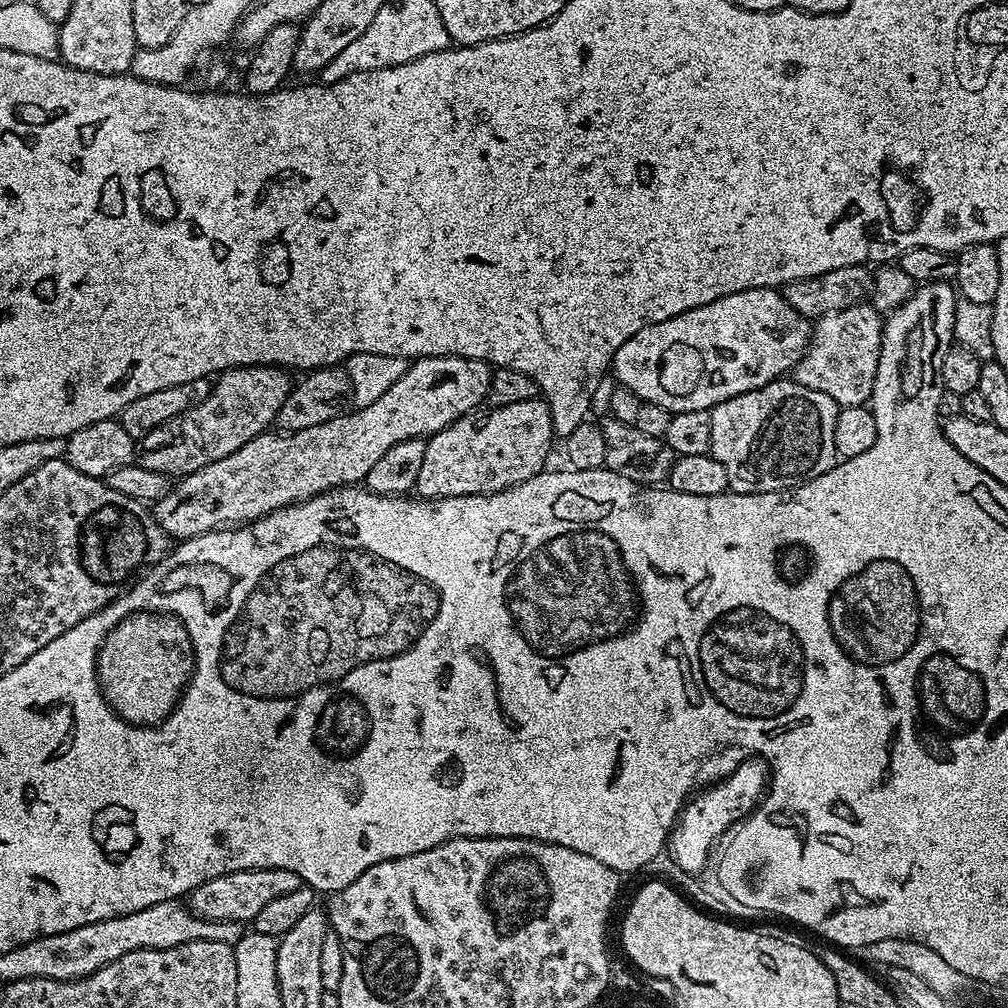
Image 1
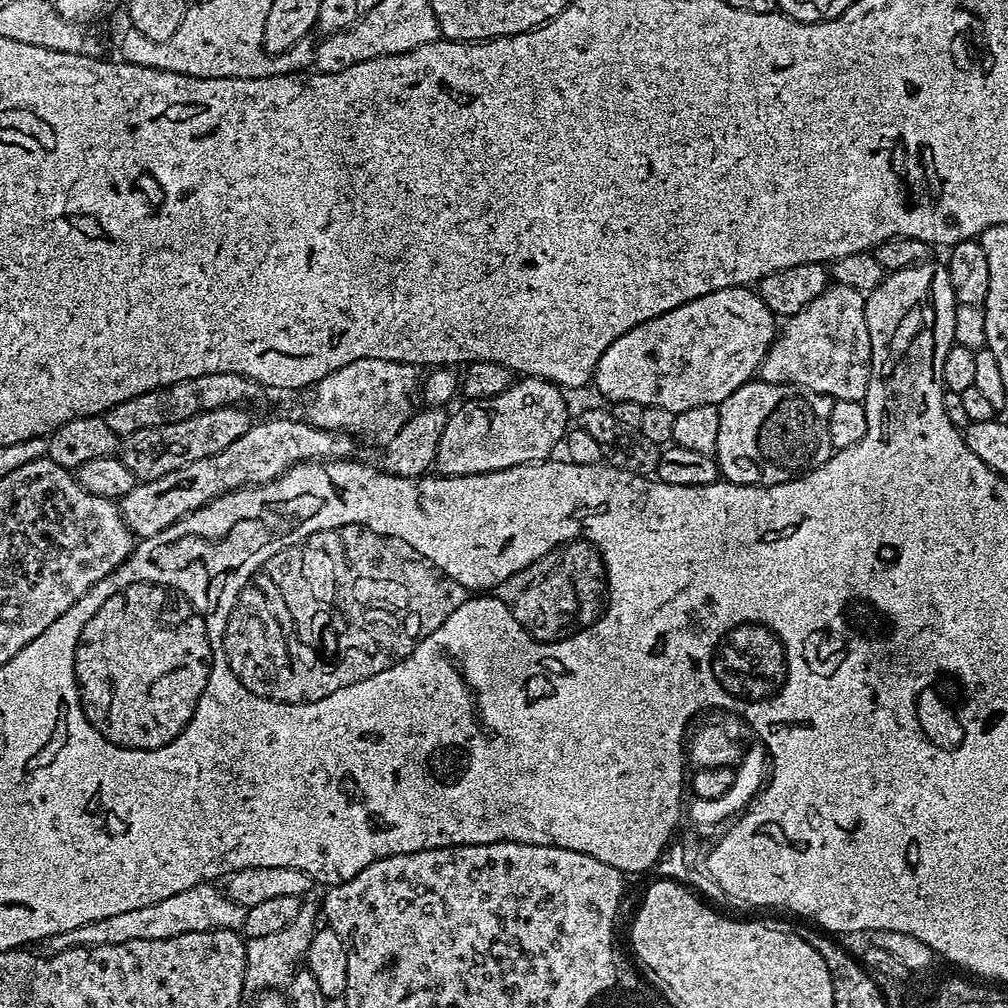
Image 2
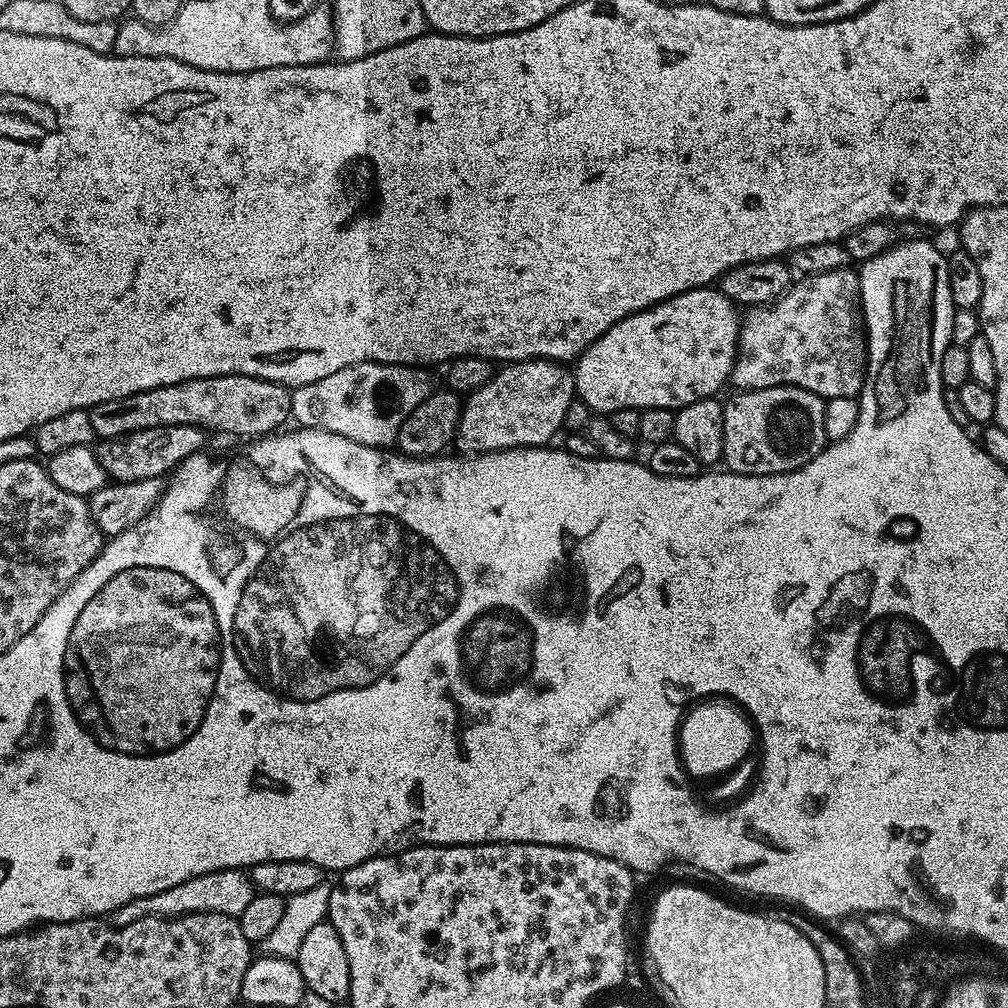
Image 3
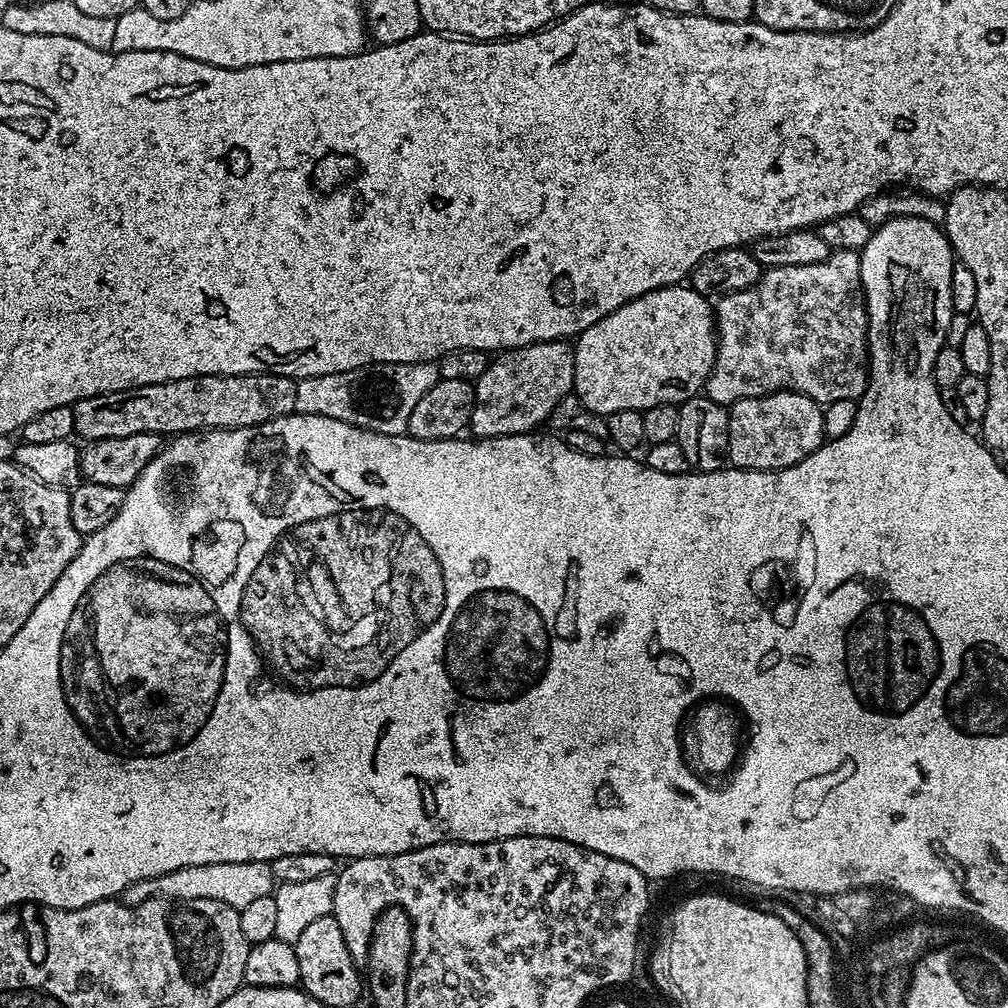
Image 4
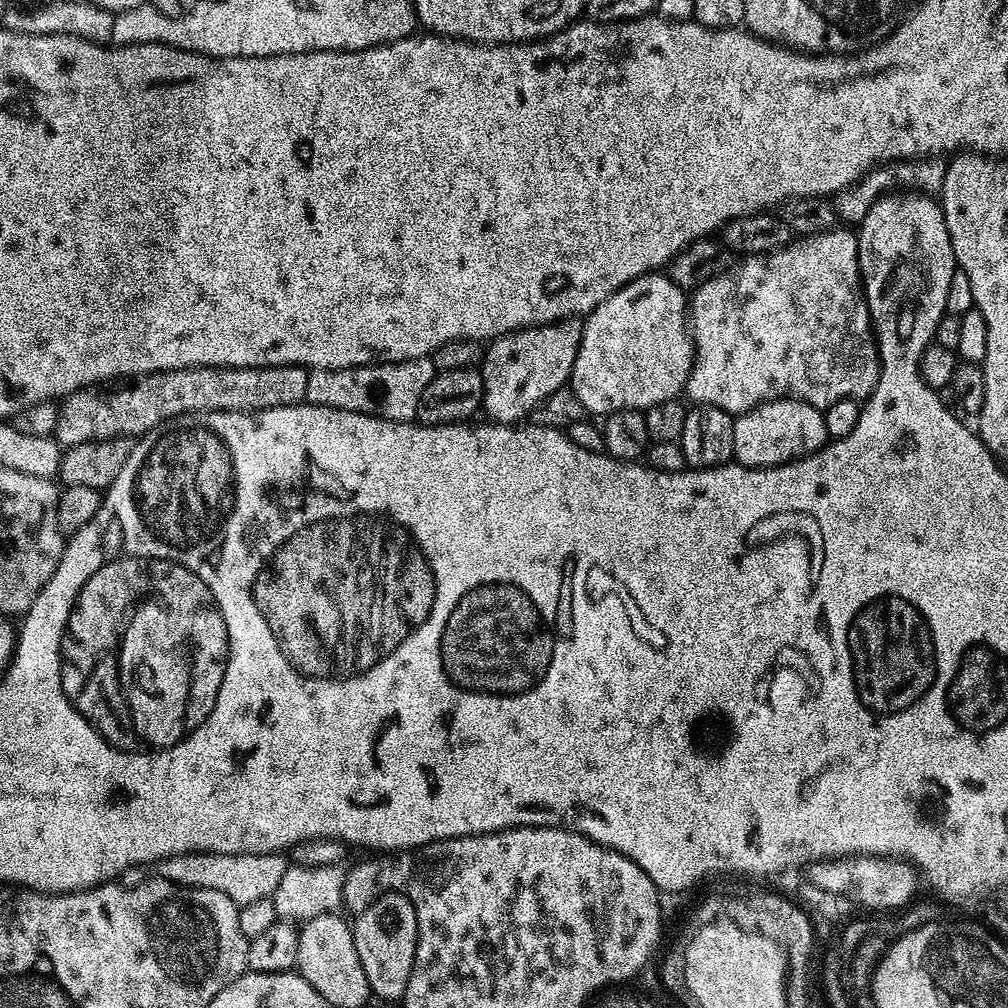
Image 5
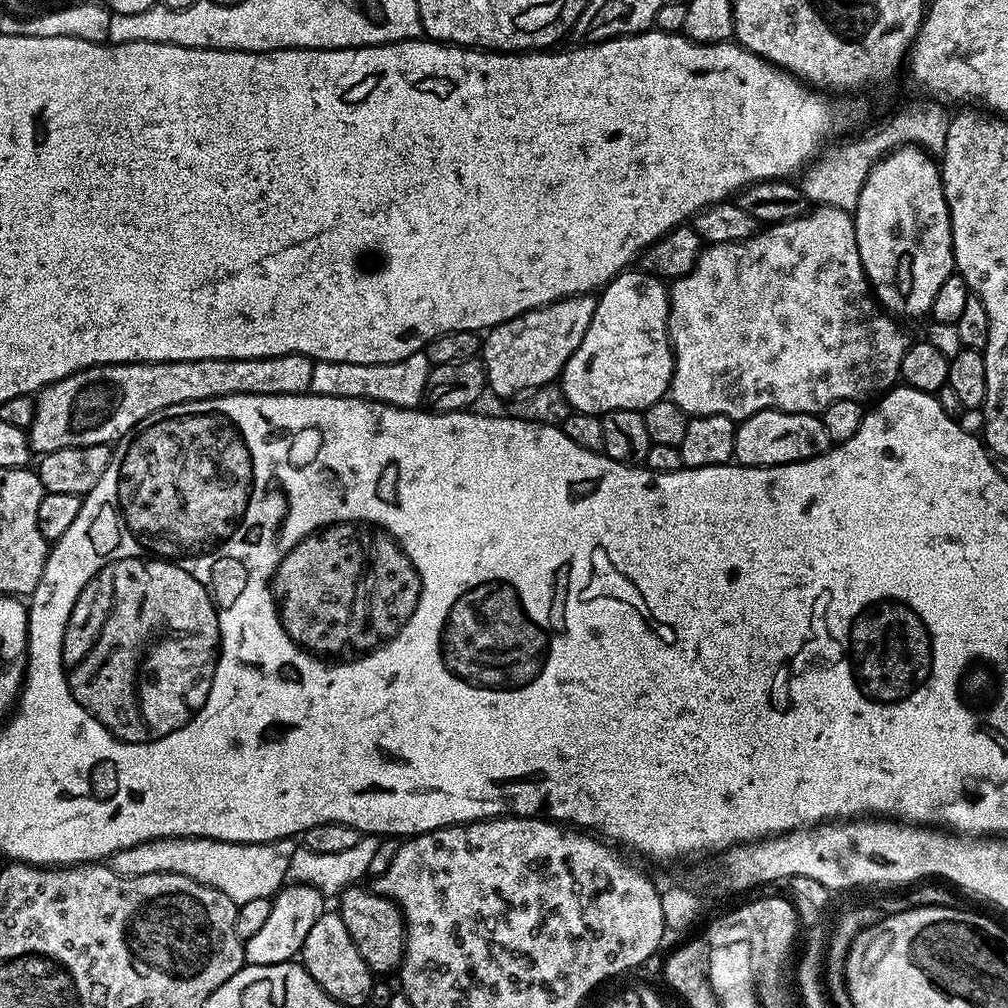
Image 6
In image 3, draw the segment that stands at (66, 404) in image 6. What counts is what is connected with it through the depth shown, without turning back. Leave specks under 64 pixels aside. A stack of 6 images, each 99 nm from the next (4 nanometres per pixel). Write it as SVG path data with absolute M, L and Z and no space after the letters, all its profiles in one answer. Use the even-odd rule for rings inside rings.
M211 376L194 378L139 392L126 398L96 404L87 409L90 422L94 422L97 437L114 440L151 428L166 426L198 426L205 430L229 432L232 436L259 438L275 433L292 420L292 393L287 386L263 380L257 376Z

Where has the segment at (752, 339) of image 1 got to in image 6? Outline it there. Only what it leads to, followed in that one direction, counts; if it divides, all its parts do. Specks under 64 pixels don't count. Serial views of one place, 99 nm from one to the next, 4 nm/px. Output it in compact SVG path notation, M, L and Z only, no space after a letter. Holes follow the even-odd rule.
M625 270L604 285L599 293L594 318L574 354L566 362L558 377L561 390L570 406L577 412L589 412L600 416L614 410L635 412L654 406L665 399L672 387L672 371L676 369L676 357L672 355L672 341L668 338L668 309L670 288L659 276L643 270Z

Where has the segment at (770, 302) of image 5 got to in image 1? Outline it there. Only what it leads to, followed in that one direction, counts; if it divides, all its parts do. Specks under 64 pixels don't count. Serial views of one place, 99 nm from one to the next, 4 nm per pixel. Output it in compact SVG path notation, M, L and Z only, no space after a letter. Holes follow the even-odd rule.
M868 302L819 317L812 324L808 349L794 369L796 383L826 394L840 408L867 405L872 399L874 378L878 374L883 329L881 313Z

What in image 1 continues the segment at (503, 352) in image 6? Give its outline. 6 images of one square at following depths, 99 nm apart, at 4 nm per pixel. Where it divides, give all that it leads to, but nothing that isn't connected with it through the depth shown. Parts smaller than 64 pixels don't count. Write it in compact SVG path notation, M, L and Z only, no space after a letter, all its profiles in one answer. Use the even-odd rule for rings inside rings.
M537 398L526 402L512 402L510 406L492 408L489 416L480 416L479 411L468 412L450 426L438 430L427 437L426 454L414 489L417 497L425 500L441 500L451 496L489 496L491 492L501 492L515 484L526 482L545 471L548 451L552 448L554 433L552 415L547 403Z

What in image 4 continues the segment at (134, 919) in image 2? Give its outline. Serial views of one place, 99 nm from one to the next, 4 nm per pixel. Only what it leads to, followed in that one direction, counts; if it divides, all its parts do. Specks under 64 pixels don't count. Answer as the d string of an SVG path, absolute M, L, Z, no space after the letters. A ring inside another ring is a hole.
M210 862L210 866L182 866L170 874L134 882L122 894L123 903L129 908L147 900L193 900L194 898L214 898L214 902L226 902L226 906L237 910L245 908L257 898L273 895L278 882L272 877L271 863L262 862Z

